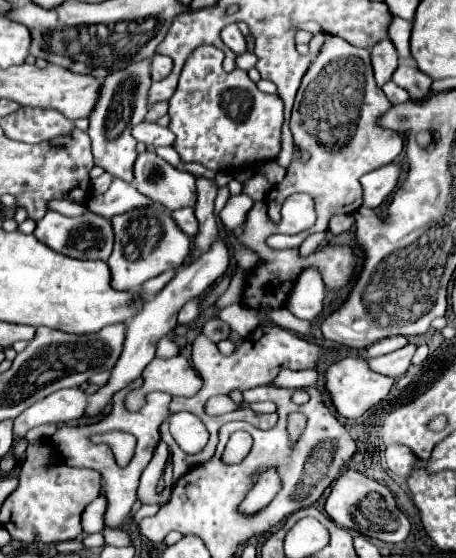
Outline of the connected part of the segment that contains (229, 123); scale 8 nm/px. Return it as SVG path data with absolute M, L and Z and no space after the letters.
M202 45L188 57L180 73L176 93L168 101L168 115L172 119L168 129L176 135L176 141L172 147L180 153L184 161L198 161L206 169L226 167L228 171L232 171L232 169L274 159L280 153L280 129L284 121L284 115L282 115L284 105L280 97L260 93L256 83L252 83L248 73L242 69L224 73L222 61L224 61L224 53L212 45Z

